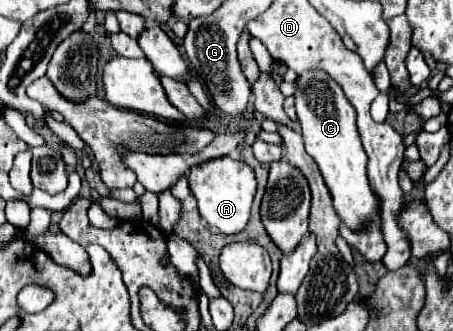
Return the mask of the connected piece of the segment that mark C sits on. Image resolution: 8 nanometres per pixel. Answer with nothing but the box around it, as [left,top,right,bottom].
[294,70,378,228]

